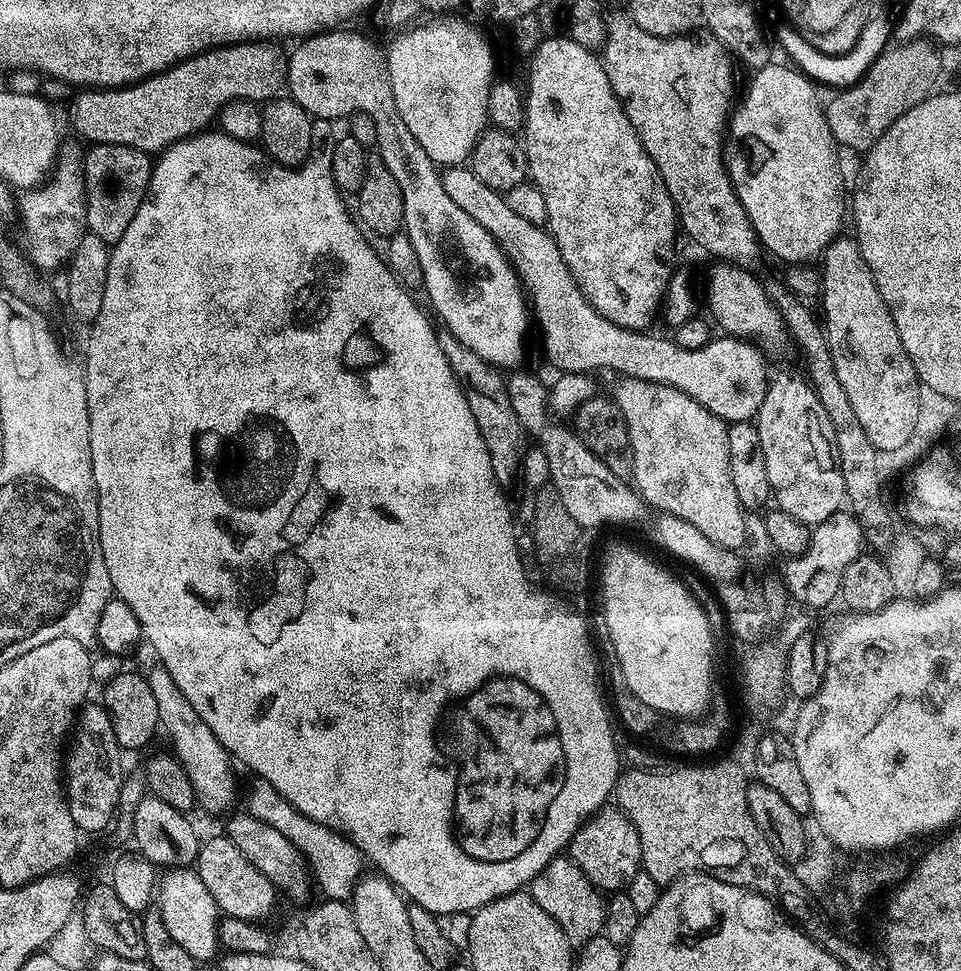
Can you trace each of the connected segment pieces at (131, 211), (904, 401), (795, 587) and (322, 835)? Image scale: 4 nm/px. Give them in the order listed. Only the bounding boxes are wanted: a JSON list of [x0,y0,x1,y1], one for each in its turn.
[[84,144,154,246],[822,239,921,452],[782,510,862,608],[246,779,366,901]]

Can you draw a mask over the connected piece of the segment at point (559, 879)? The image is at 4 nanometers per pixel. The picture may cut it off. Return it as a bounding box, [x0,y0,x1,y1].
[530,854,605,946]

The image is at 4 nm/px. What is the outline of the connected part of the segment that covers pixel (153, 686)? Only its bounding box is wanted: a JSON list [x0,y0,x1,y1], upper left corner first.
[147,666,236,812]

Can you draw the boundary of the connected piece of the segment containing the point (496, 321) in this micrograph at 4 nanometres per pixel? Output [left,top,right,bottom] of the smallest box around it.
[287,30,530,370]

